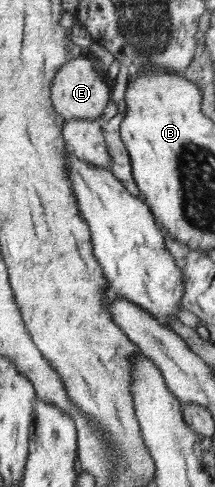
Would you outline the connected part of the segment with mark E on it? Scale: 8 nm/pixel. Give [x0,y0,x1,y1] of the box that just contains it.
[51,56,112,120]

